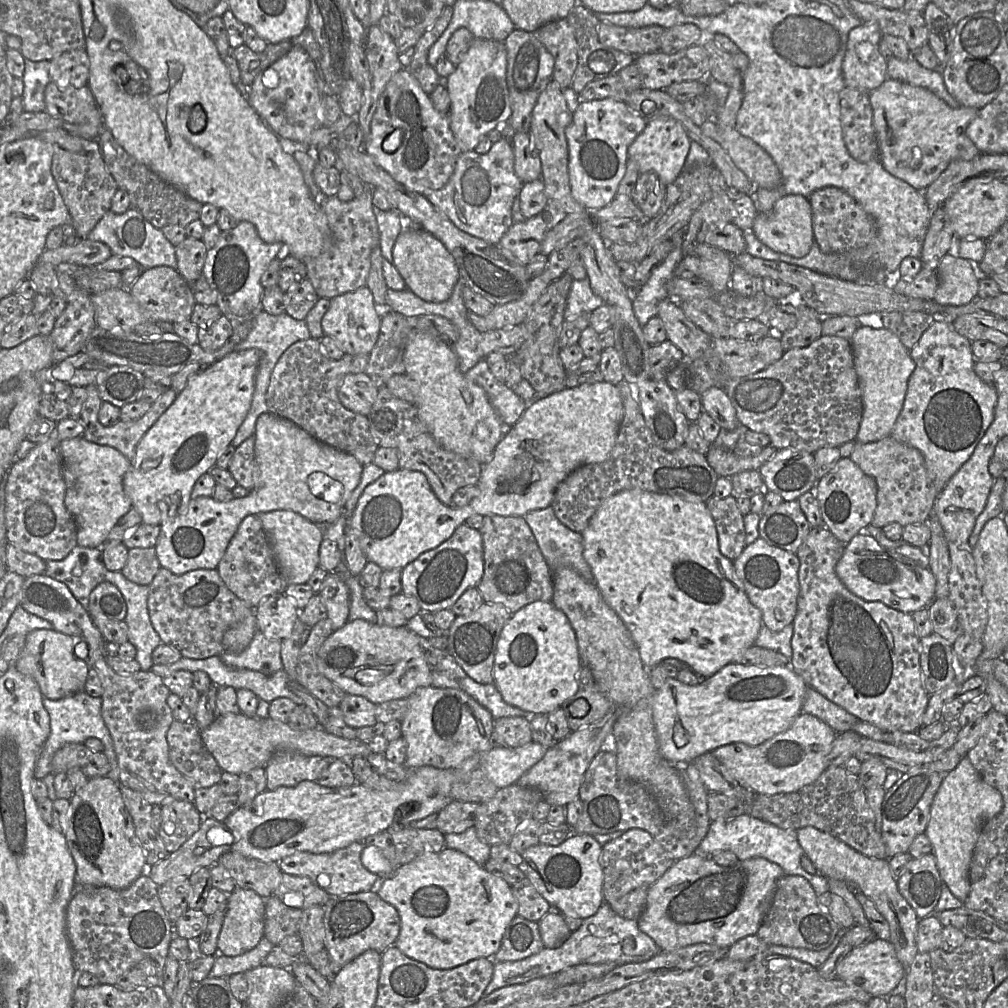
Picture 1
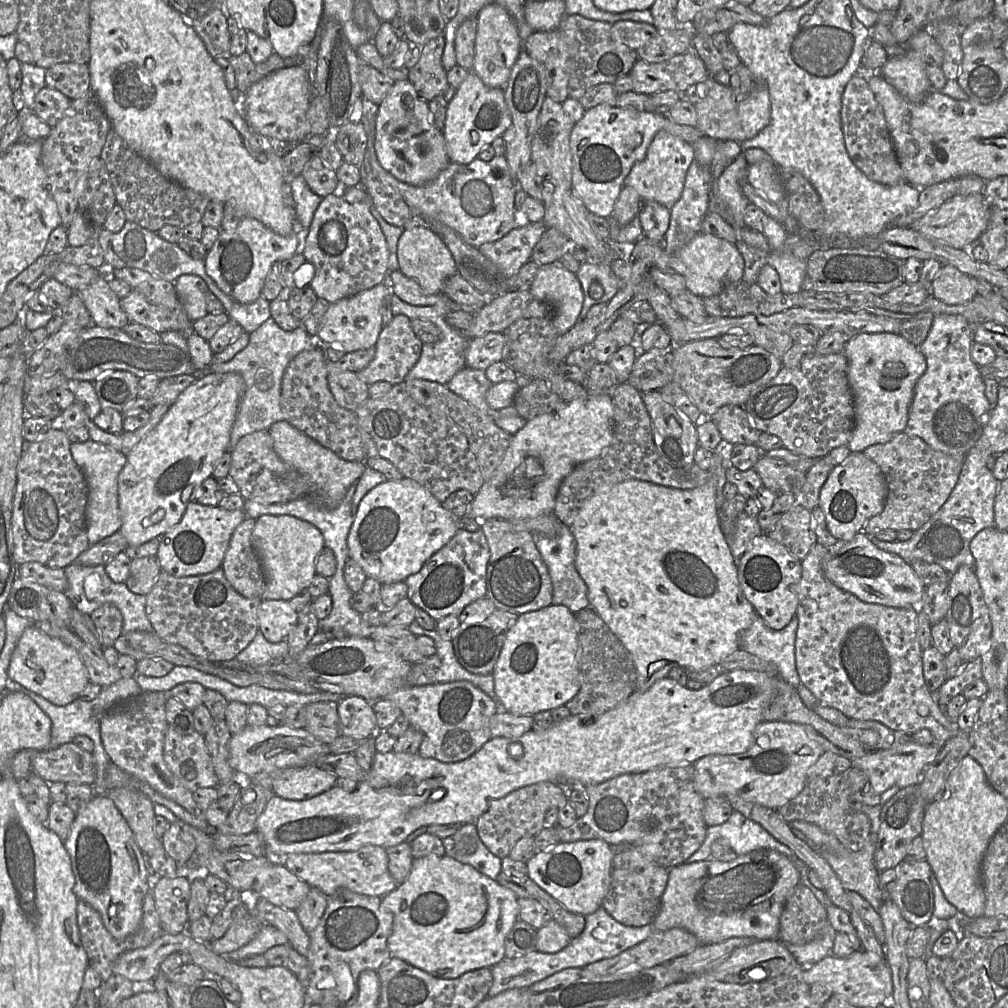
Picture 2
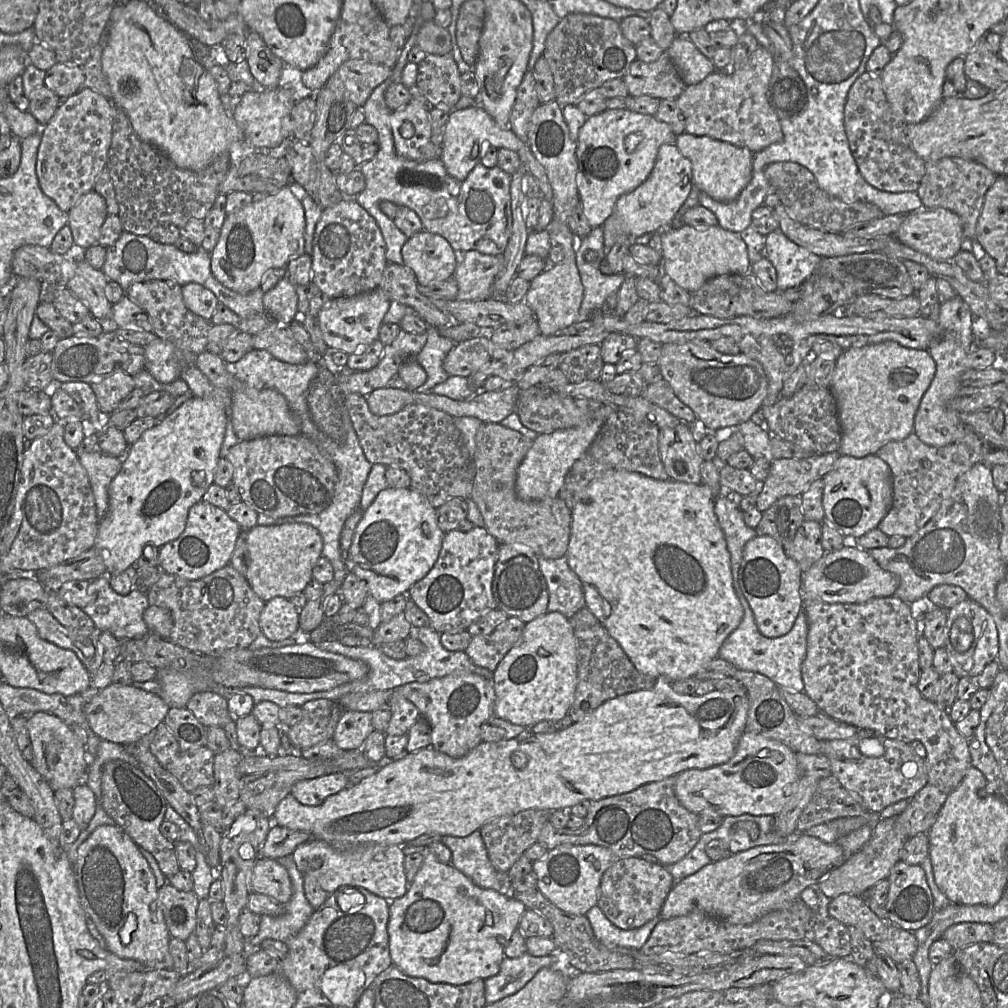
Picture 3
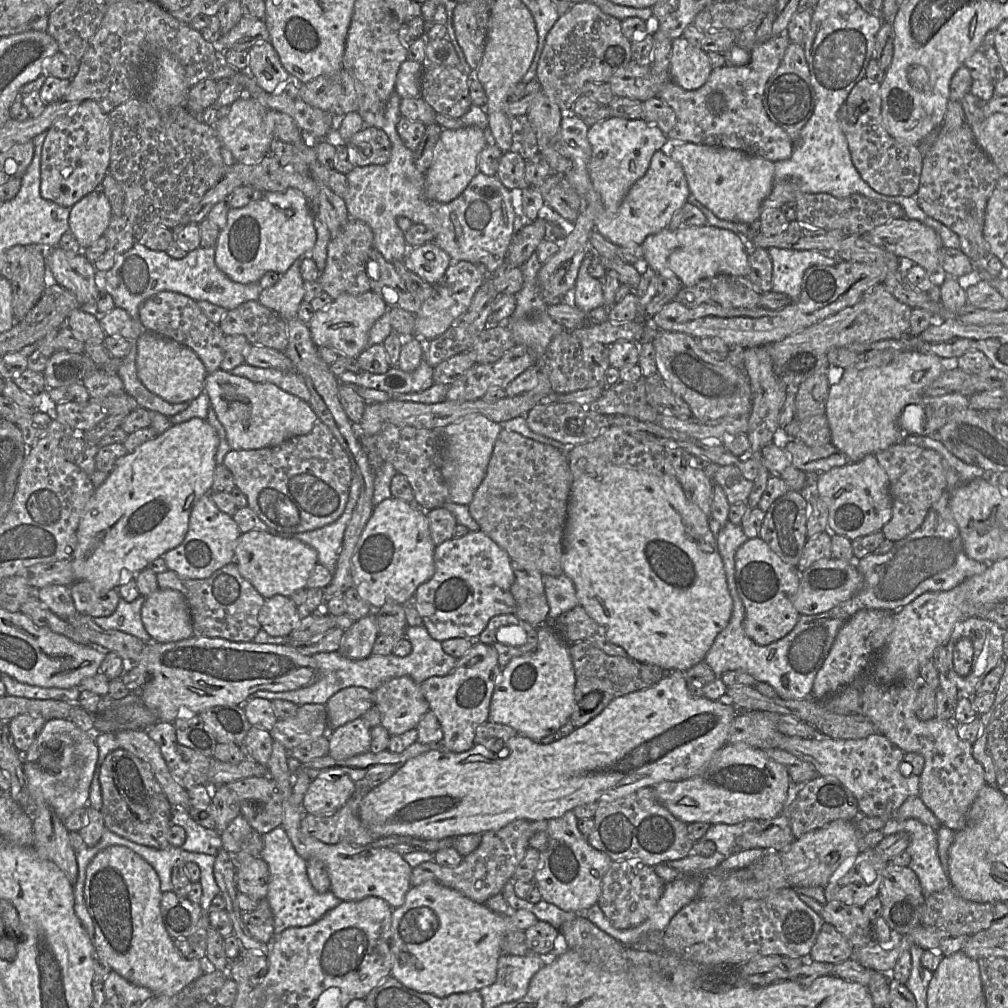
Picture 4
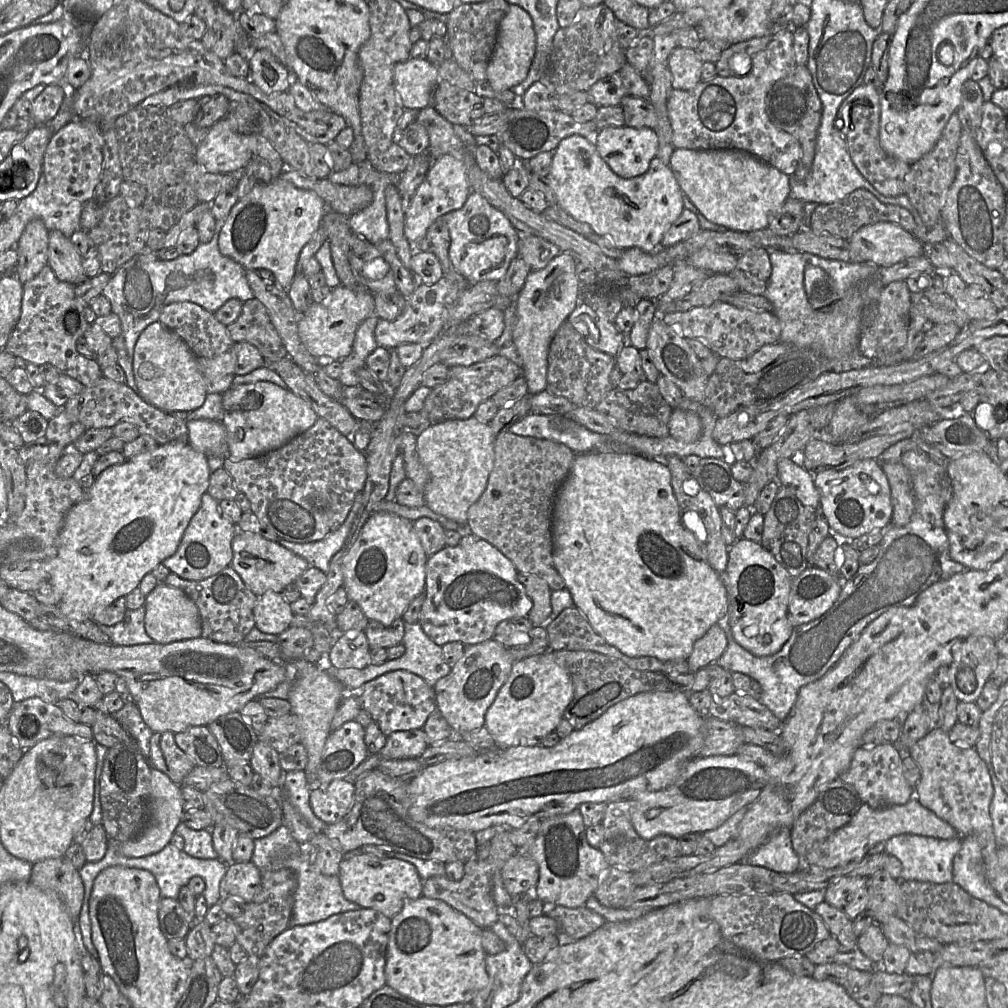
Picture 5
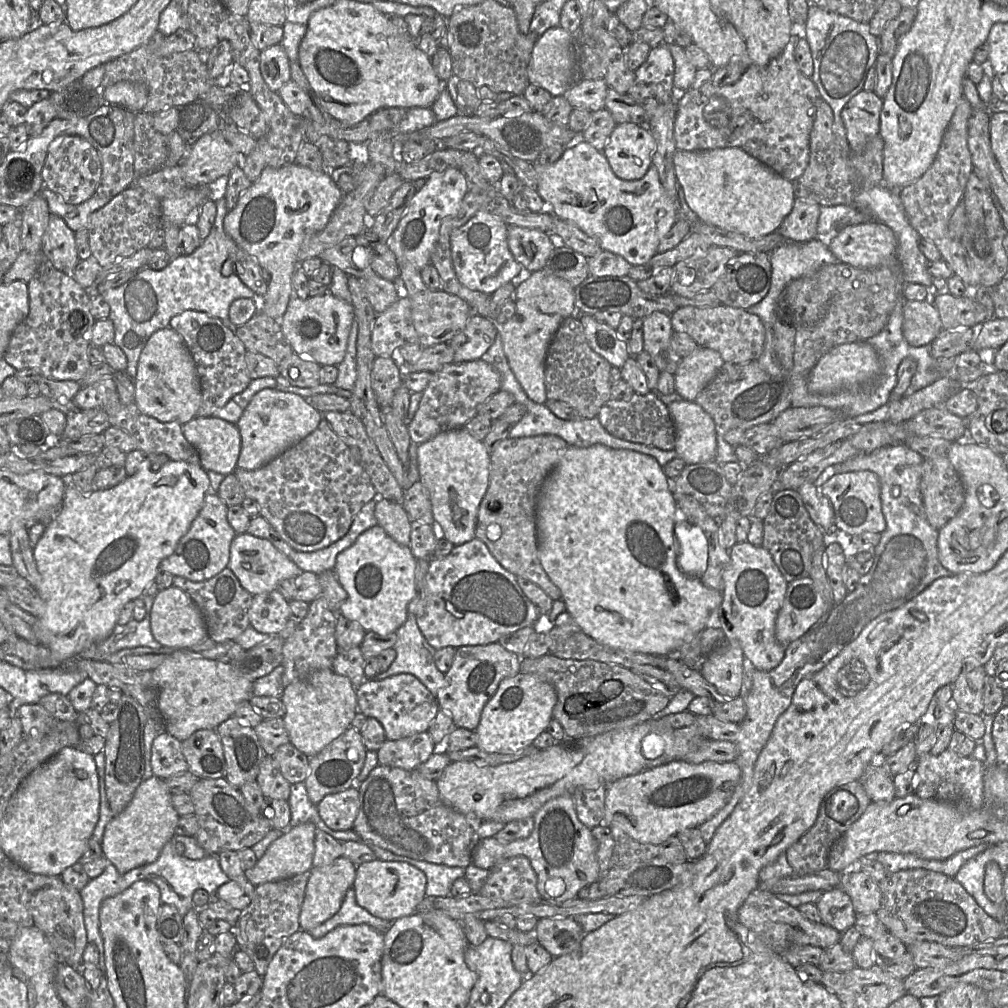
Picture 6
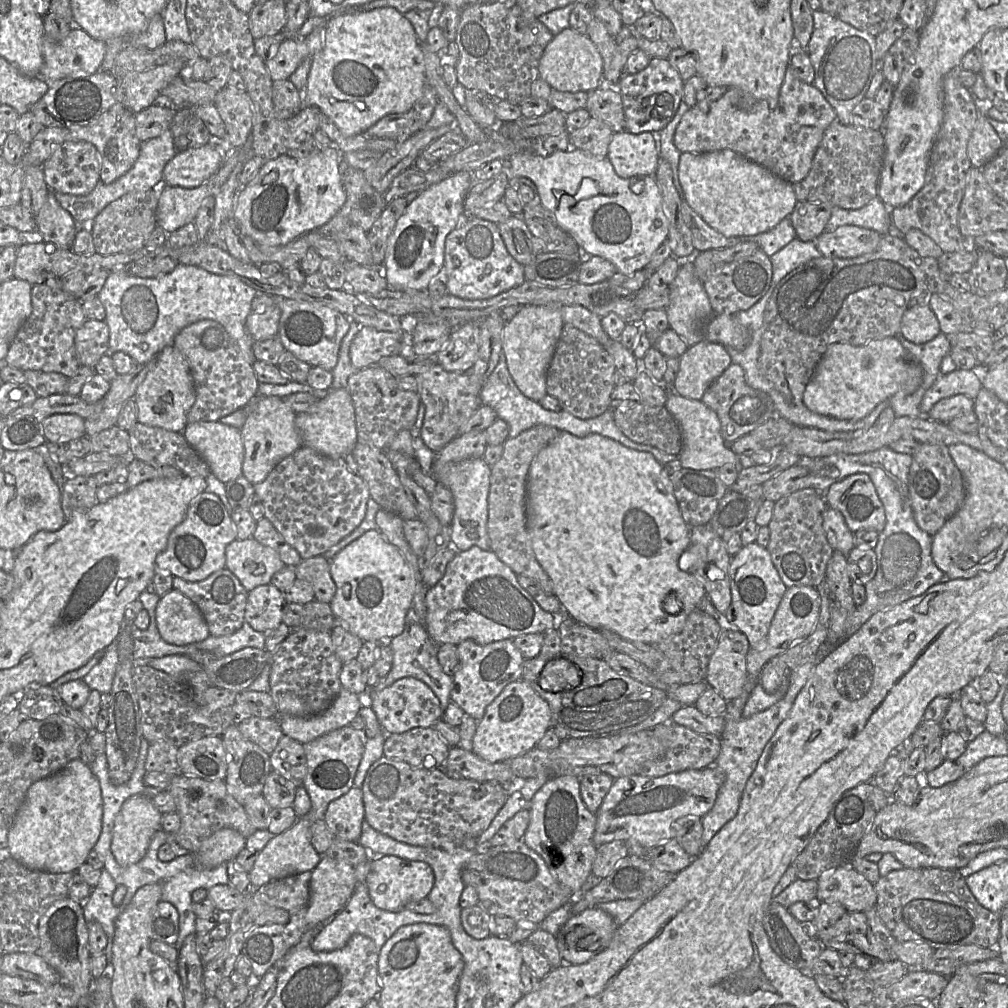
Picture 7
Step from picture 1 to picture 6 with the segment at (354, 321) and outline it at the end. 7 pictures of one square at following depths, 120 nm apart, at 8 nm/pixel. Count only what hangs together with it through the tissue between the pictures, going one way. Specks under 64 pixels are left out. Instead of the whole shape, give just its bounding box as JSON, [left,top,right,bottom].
[280,290,355,366]

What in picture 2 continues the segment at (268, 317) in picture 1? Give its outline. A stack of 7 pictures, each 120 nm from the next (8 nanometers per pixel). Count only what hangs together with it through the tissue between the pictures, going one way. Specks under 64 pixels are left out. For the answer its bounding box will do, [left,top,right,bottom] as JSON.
[200,318,316,453]

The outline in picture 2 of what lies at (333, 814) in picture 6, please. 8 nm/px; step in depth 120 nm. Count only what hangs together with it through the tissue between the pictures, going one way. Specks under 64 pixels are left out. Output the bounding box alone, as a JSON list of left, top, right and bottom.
[273,764,338,800]

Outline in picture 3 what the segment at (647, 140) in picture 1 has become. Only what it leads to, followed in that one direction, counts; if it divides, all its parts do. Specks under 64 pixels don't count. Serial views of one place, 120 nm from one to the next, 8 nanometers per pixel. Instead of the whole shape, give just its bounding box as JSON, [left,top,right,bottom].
[603,144,693,250]

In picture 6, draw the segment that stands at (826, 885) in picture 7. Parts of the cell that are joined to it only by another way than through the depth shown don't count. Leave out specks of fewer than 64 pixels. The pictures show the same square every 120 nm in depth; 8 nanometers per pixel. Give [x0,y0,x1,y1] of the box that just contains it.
[836,871,882,914]

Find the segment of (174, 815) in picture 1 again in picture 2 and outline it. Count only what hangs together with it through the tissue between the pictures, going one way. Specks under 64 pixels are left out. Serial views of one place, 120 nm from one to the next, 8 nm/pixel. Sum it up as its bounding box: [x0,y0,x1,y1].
[160,819,196,865]

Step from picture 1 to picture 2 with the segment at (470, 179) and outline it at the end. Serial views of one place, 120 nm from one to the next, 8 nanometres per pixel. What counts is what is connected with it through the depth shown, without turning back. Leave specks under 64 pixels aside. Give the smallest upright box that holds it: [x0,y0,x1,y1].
[361,98,519,248]

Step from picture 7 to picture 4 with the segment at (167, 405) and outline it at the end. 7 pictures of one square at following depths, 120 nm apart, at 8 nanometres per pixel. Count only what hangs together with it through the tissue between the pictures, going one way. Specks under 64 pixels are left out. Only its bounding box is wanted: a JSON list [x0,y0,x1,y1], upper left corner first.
[137,331,207,403]

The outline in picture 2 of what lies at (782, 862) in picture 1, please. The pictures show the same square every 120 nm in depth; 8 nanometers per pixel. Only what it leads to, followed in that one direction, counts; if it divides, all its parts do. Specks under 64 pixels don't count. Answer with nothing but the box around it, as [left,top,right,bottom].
[685,811,811,883]

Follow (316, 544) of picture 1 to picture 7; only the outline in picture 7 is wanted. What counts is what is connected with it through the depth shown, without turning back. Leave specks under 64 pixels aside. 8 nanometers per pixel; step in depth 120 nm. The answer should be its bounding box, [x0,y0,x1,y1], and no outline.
[225,537,285,591]

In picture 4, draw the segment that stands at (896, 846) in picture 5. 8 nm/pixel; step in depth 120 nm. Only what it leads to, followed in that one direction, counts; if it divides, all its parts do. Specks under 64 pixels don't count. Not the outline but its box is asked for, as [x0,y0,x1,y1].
[880,817,952,897]

